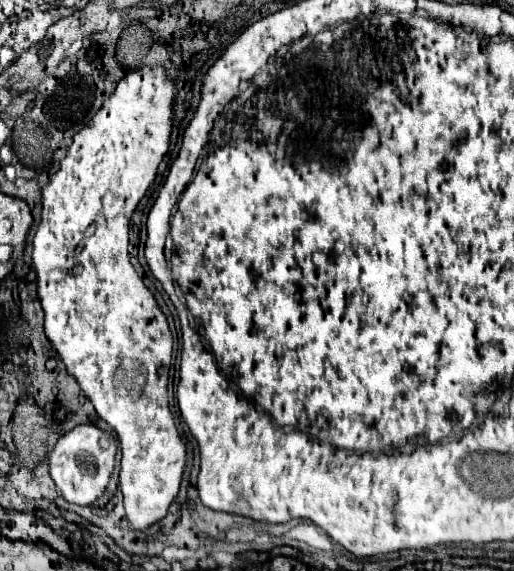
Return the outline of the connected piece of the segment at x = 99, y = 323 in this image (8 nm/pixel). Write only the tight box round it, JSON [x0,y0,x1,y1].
[32,68,186,530]

